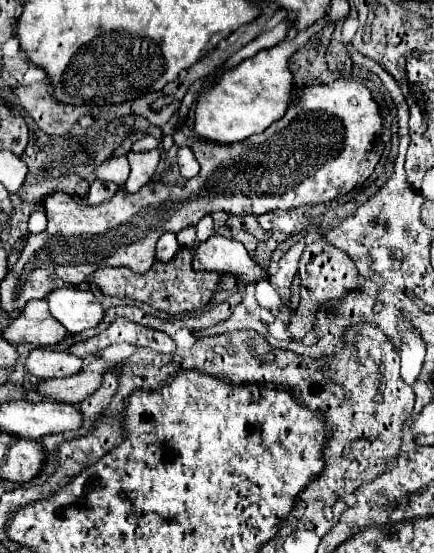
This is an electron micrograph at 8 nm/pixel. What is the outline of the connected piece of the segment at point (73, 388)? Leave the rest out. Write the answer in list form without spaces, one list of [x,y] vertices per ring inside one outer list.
[[[95,359],[91,363],[85,365],[85,369],[77,375],[71,375],[71,377],[63,377],[63,379],[47,379],[43,381],[37,391],[43,393],[43,395],[49,395],[53,399],[59,399],[63,403],[81,403],[85,397],[93,395],[101,381],[103,381],[103,375],[113,369],[115,365],[105,361],[105,359]]]

